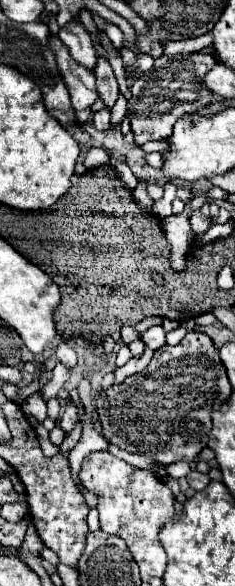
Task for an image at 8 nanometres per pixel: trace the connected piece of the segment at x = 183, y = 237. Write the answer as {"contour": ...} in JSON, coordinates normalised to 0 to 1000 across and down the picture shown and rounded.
{"contour":[[[885,329],[834,334],[813,348],[791,348],[783,360],[762,367],[728,367],[694,375],[694,392],[728,418],[728,457],[779,461],[787,435],[821,413],[826,396],[804,382],[804,369],[851,358],[860,350],[889,343]]]}

